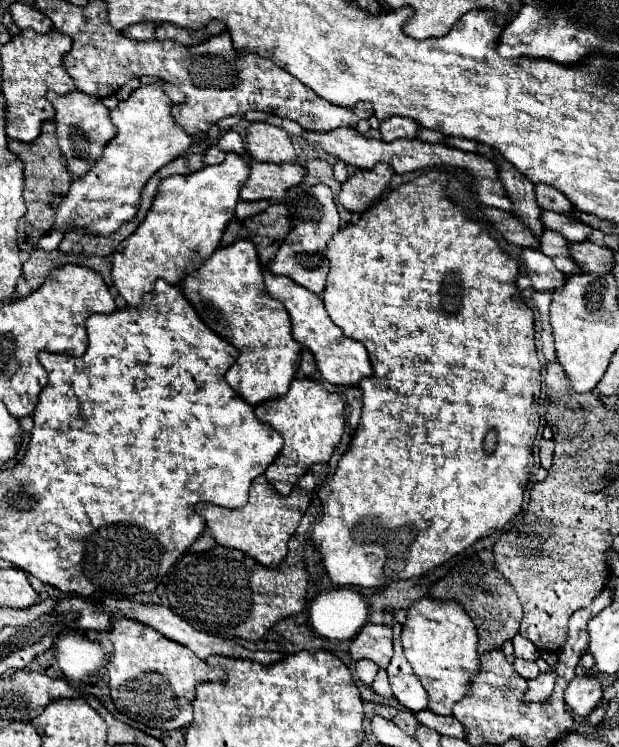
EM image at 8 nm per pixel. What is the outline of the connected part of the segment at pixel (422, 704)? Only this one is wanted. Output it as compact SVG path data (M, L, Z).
M394 625L394 635L392 635L392 643L394 643L394 655L390 659L388 665L388 679L394 691L394 697L412 713L416 711L424 711L428 709L428 697L424 687L420 685L420 681L416 679L410 663L404 657L402 651L402 643L400 643L400 633L402 633L402 625Z

